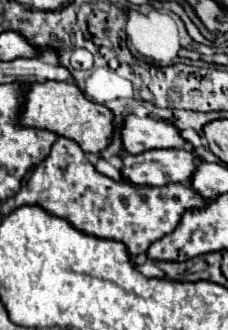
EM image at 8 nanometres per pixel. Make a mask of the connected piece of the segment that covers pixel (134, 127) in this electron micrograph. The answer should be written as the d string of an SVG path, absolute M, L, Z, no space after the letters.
M137 115L125 117L121 129L121 141L123 141L123 149L131 155L149 149L181 147L185 143L173 123L157 121L151 117L137 117Z

